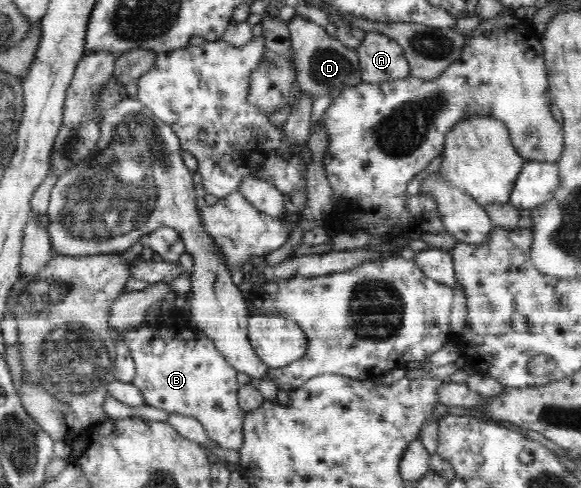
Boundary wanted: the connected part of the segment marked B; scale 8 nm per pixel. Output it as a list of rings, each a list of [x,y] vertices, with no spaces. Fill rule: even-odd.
[[[194,323],[194,338],[174,338],[169,330],[138,328],[125,334],[126,345],[136,364],[132,383],[142,391],[144,402],[169,414],[193,416],[209,438],[222,448],[240,450],[243,442],[243,416],[238,400],[238,370],[228,365],[214,341]]]

